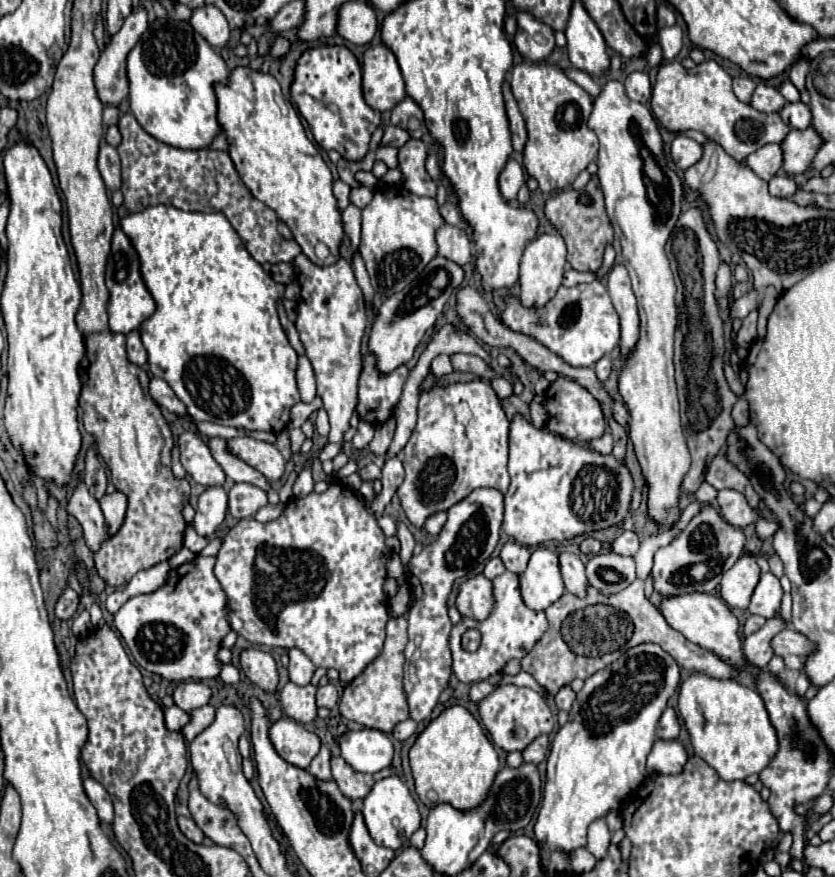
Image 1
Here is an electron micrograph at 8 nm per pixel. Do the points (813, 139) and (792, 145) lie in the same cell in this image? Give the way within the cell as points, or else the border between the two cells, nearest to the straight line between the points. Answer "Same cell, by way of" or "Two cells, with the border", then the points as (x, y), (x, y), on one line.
Same cell, by way of (802, 144)

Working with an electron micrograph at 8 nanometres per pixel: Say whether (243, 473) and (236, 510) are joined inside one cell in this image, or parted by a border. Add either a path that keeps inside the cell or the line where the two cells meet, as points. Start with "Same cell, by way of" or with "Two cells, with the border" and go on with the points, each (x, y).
Two cells, with the border (230, 483), (251, 483), (252, 485), (261, 487), (268, 494), (269, 503)

